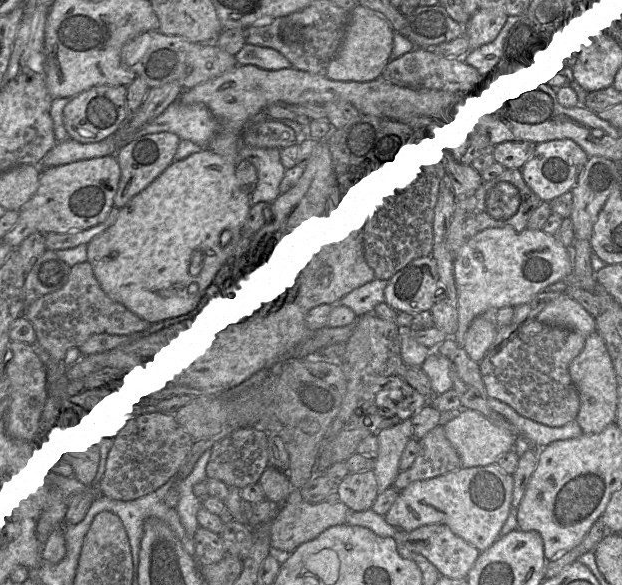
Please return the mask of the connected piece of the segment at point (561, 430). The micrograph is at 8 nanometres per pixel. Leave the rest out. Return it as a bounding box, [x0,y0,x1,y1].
[487,397,583,457]

